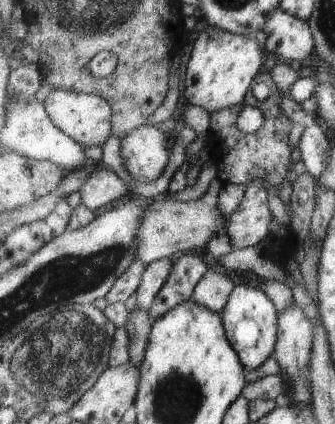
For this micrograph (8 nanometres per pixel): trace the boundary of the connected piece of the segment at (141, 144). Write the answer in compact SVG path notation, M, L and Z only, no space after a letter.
M142 125L120 142L120 157L134 180L144 184L162 176L170 150L167 133L161 128Z

